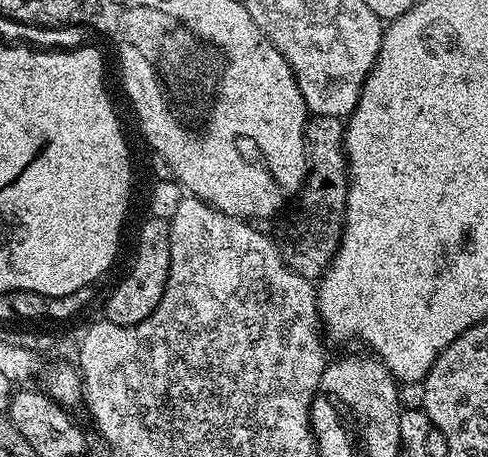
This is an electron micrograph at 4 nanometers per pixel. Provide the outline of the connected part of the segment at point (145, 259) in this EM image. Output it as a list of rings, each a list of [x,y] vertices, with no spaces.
[[[148,218],[136,236],[136,257],[132,260],[132,269],[124,276],[124,281],[113,290],[104,304],[103,319],[109,324],[134,326],[150,314],[162,302],[166,282],[170,274],[170,230],[167,220]]]

